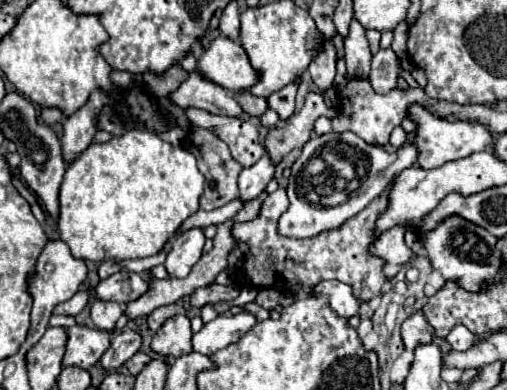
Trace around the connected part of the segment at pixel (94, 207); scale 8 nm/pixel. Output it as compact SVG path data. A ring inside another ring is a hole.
M131 128L123 136L113 136L105 144L93 142L67 166L59 190L59 238L67 242L73 258L83 260L119 262L153 256L169 238L173 238L181 222L199 210L203 182L205 178L191 152L163 142L155 132L145 128Z

